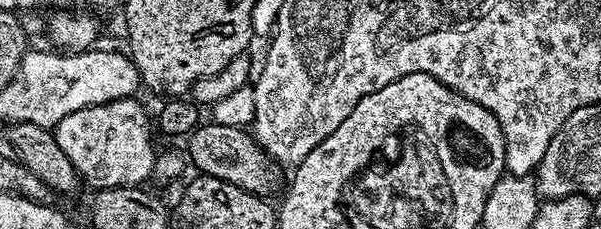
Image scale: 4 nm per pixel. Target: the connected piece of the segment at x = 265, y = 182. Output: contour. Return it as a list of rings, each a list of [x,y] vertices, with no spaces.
[[[216,123],[208,124],[198,124],[187,137],[189,157],[193,160],[198,174],[223,179],[235,187],[258,195],[268,194],[268,189],[276,187],[277,173],[272,169],[274,166],[271,164],[270,154],[266,152],[262,142],[254,137],[248,128],[229,127]]]

